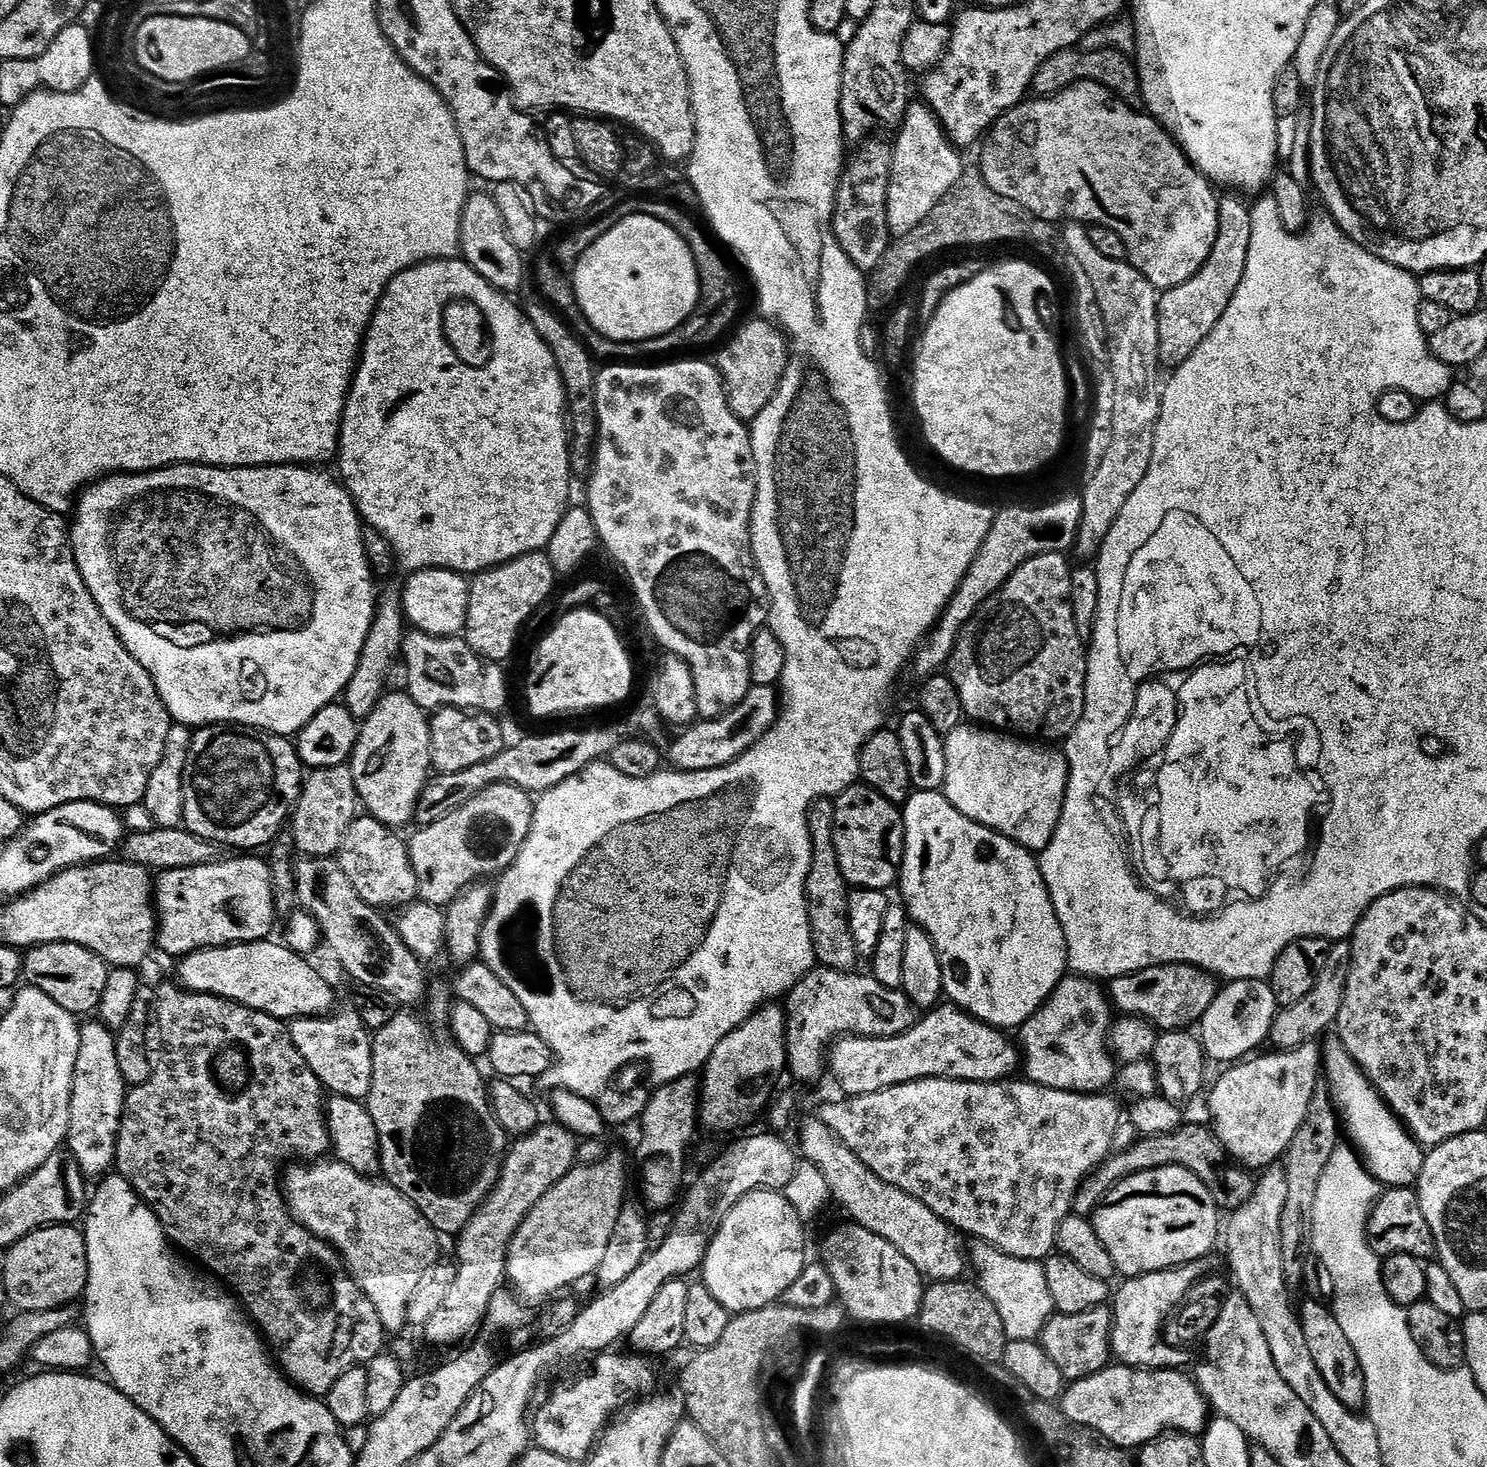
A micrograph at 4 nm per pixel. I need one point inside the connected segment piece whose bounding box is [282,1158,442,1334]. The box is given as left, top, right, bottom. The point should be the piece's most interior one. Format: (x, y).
(387, 1243)

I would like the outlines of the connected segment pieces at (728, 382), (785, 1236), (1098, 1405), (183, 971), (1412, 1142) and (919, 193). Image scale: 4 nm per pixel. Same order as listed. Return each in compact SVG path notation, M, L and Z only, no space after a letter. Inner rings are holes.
M755 318L740 329L735 329L736 337L720 352L718 371L724 380L728 392L730 410L739 420L751 422L770 406L778 394L782 378L788 369L790 359L790 341L773 321L767 318Z
M783 1191L746 1194L719 1221L716 1236L714 1232L709 1239L702 1282L729 1314L743 1314L777 1303L804 1272L804 1226L805 1221Z
M1109 1366L1096 1372L1093 1376L1087 1376L1085 1380L1078 1380L1067 1385L1066 1391L1062 1397L1062 1405L1064 1404L1064 1411L1062 1411L1063 1418L1072 1420L1076 1426L1083 1426L1085 1429L1091 1429L1093 1433L1099 1434L1101 1432L1103 1439L1109 1445L1119 1445L1119 1440L1137 1440L1140 1446L1149 1444L1151 1440L1157 1440L1160 1436L1165 1435L1169 1430L1172 1432L1183 1432L1185 1434L1200 1434L1208 1426L1210 1419L1210 1404L1204 1401L1204 1396L1200 1393L1200 1388L1188 1376L1183 1376L1180 1370L1173 1370L1171 1368L1161 1368L1159 1370L1145 1370L1143 1368L1133 1368L1131 1366Z
M267 939L254 944L228 944L225 948L199 948L179 961L179 983L190 992L221 996L285 1022L329 1015L336 996L327 978L311 968L303 955L283 943L272 943Z
M1333 1042L1329 1048L1323 1049L1322 1076L1326 1081L1326 1088L1328 1084L1332 1091L1331 1103L1342 1121L1343 1131L1347 1139L1349 1136L1353 1140L1351 1143L1368 1171L1384 1186L1415 1185L1420 1178L1420 1169L1424 1166L1425 1153L1421 1145L1404 1127L1400 1117L1384 1103L1383 1096L1373 1088L1364 1075L1363 1068L1359 1068L1343 1044Z
M923 102L909 103L898 135L892 150L894 162L888 187L888 226L901 238L915 232L931 211L947 198L947 192L964 173L966 162L960 157L963 156L961 149L948 139L939 117Z

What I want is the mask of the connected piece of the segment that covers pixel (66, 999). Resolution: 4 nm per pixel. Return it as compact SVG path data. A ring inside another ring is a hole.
M38 944L24 952L23 979L31 987L54 998L54 1002L58 1002L62 1010L72 1013L77 1018L87 1017L99 1009L109 971L110 966L101 956L77 944Z

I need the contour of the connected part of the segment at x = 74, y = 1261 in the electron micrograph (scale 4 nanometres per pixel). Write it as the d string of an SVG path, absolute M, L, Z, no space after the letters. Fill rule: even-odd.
M66 1224L39 1228L7 1249L4 1260L4 1292L20 1312L54 1310L79 1301L88 1284L88 1251L83 1231Z

